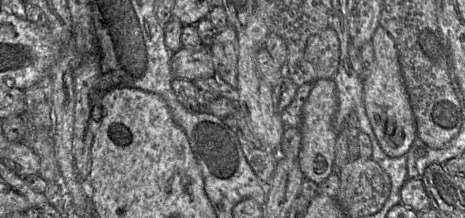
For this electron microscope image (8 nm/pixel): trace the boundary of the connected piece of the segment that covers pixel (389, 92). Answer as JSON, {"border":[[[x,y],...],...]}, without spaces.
{"border":[[[378,26],[371,43],[374,49],[374,62],[363,82],[365,110],[385,154],[393,158],[400,157],[406,155],[417,137],[416,120],[393,38],[383,27]]]}

